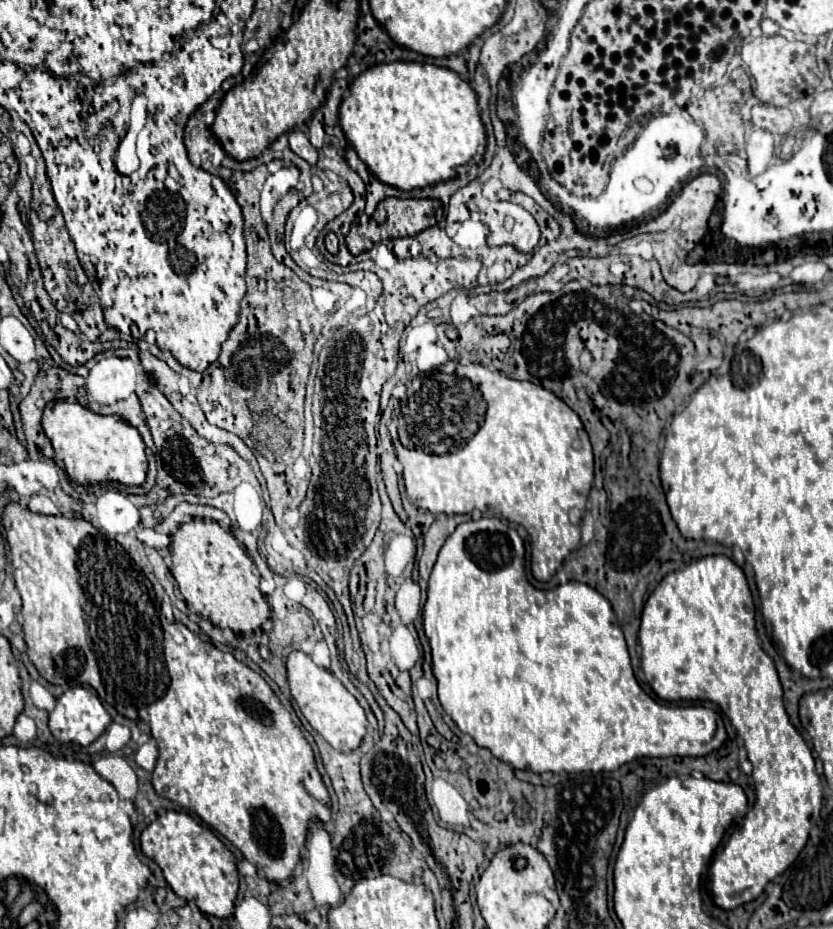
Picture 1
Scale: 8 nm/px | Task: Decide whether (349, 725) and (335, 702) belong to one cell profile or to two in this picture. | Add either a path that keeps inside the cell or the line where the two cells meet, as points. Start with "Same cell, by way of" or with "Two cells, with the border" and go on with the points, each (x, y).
Same cell, by way of (338, 714)

